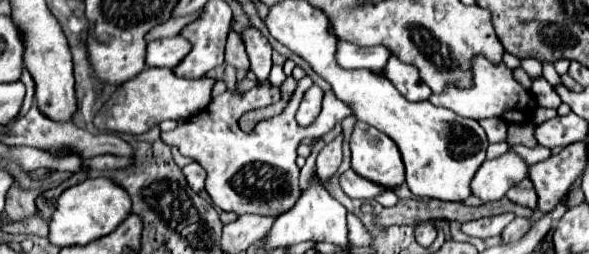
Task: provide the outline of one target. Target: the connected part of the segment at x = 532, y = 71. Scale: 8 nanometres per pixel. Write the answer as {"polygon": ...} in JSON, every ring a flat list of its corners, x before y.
{"polygon":[[535,58,521,59,521,67,529,74,531,78,542,75,542,63]]}

